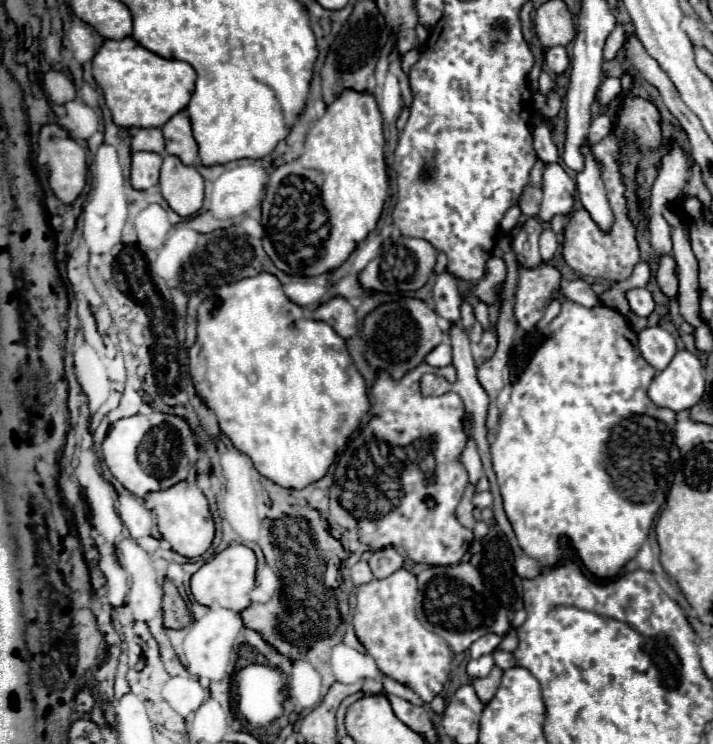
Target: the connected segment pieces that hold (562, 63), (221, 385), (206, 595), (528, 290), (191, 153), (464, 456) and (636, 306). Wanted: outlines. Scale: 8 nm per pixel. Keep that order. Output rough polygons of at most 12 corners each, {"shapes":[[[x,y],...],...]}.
{"shapes":[[[563,46],[545,50],[545,64],[555,74],[563,74],[569,56]],[[273,274],[199,306],[189,374],[259,474],[321,480],[369,412]],[[231,544],[191,576],[203,606],[243,612],[255,554]],[[549,264],[519,266],[515,318],[529,332],[559,292]],[[185,112],[163,128],[165,152],[191,166],[197,142]],[[467,434],[461,464],[467,468],[469,482],[477,484],[483,466],[473,436]],[[631,288],[625,298],[637,316],[649,316],[655,302],[647,288]]]}

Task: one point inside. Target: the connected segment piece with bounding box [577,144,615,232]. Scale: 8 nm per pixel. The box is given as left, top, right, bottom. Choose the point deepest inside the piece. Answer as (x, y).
(590, 186)

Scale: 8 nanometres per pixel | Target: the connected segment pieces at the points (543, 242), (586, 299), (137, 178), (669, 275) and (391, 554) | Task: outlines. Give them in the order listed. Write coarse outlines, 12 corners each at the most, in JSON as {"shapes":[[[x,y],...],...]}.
{"shapes":[[[545,228],[539,238],[539,250],[543,262],[553,258],[557,236],[551,228]],[[583,280],[565,286],[563,296],[581,306],[593,308],[599,298]],[[131,154],[131,186],[157,186],[163,156]],[[673,256],[659,258],[655,280],[667,298],[677,296]],[[393,546],[373,552],[369,566],[375,578],[387,578],[403,566]]]}

